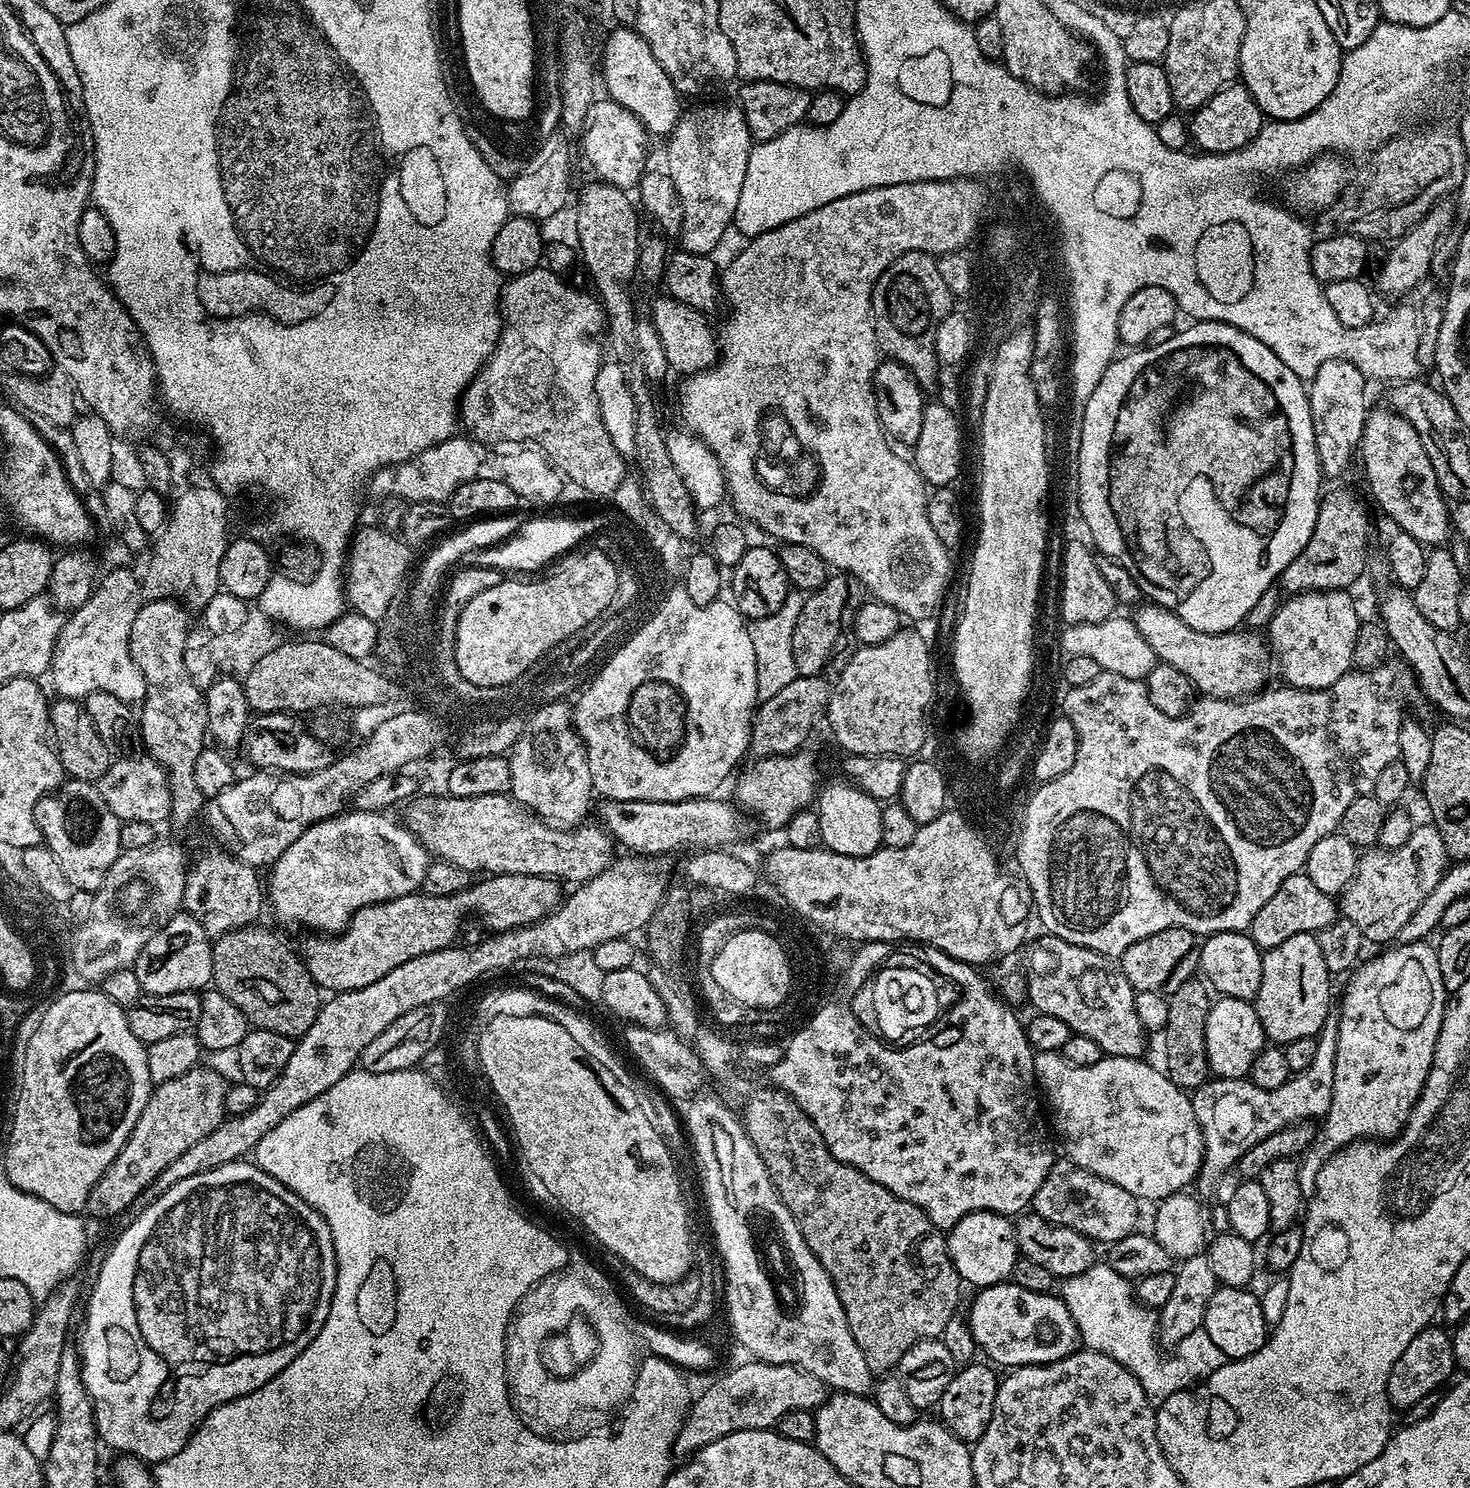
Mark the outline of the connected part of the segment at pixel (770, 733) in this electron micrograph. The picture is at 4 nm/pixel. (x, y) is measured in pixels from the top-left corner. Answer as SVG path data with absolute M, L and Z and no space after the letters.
M797 675L792 682L774 698L763 701L757 707L752 722L752 743L750 752L753 757L784 756L787 752L798 752L805 747L808 735L816 723L821 723L822 717L828 711L828 700L832 697L832 688L824 681L823 675Z

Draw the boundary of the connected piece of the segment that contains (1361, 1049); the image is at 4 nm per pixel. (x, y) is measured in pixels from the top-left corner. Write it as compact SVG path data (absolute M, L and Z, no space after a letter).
M1428 942L1397 943L1395 946L1385 947L1381 952L1384 953L1373 960L1365 959L1347 977L1349 980L1344 988L1344 997L1341 1000L1339 997L1338 1000L1340 1016L1336 1020L1338 1042L1334 1054L1334 1094L1328 1115L1323 1117L1315 1145L1302 1156L1300 1185L1305 1198L1311 1197L1316 1190L1316 1175L1322 1158L1327 1158L1336 1149L1355 1144L1358 1140L1399 1136L1432 1069L1434 1050L1446 1007L1442 970L1438 970L1435 947L1431 943L1428 945Z

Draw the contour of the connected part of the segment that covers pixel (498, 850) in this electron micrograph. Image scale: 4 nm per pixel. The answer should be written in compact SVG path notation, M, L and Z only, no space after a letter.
M498 793L482 794L478 797L456 797L417 795L407 805L406 827L416 836L416 841L433 857L462 866L469 874L534 874L551 876L553 880L579 886L593 880L602 870L606 870L614 859L614 841L599 823L581 823L574 828L556 828L541 820L535 812L524 808L511 795Z

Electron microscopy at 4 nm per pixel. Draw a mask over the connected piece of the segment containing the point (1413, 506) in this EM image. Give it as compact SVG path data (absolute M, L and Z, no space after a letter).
M1373 407L1364 419L1362 438L1358 445L1358 460L1364 463L1372 496L1380 508L1396 523L1399 531L1418 538L1425 546L1444 546L1449 542L1450 504L1448 506L1436 471L1418 438L1418 430L1410 426L1399 412L1391 407Z

